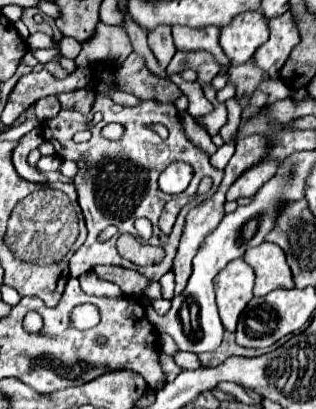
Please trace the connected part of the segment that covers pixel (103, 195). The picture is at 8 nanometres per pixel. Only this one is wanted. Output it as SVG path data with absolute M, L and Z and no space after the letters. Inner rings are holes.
M97 94L97 100L93 104L93 110L101 110L103 112L103 120L95 126L89 126L91 130L91 140L83 142L83 144L75 144L73 142L73 134L77 130L81 130L81 120L83 116L79 116L77 112L67 112L61 110L55 118L47 120L43 124L43 138L49 140L55 146L55 152L61 156L61 160L75 160L79 164L79 174L77 174L77 194L79 198L79 206L83 210L85 216L85 224L89 230L89 236L85 240L85 244L71 256L69 268L71 268L71 276L81 276L85 272L91 272L97 264L119 264L125 268L133 268L139 270L143 276L147 276L149 280L159 280L167 270L171 270L173 258L177 254L177 246L183 234L183 226L185 226L185 216L191 208L195 208L197 204L202 202L208 196L211 196L221 178L223 178L223 170L217 170L209 164L209 156L205 152L201 152L199 148L195 148L183 134L181 122L179 122L179 110L175 108L175 104L161 104L161 102L153 102L153 100L143 100L139 106L135 108L127 108L127 106L119 106L113 100L109 100L109 96ZM107 122L121 122L125 126L125 134L121 140L117 142L109 142L101 136L101 128ZM151 124L163 124L169 130L169 136L163 140L159 134L155 134L151 130ZM173 162L187 162L193 168L193 180L189 184L189 188L185 192L181 192L179 196L187 196L187 198L195 198L189 204L185 204L177 216L175 228L171 230L171 234L163 234L159 228L159 216L165 208L165 204L173 198L169 194L163 194L157 188L157 178L161 174L161 170L165 170L169 164ZM203 176L211 176L213 178L213 188L205 194L198 194L199 180ZM135 218L149 218L153 222L153 238L151 240L143 240L143 244L153 244L153 246L163 246L165 248L165 258L161 264L155 266L143 266L139 268L137 264L125 260L119 256L117 252L116 241L120 234L116 234L107 242L99 242L99 234L103 231L107 224L133 224Z

